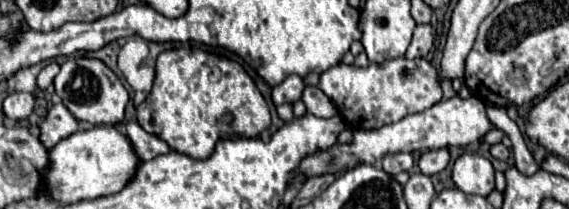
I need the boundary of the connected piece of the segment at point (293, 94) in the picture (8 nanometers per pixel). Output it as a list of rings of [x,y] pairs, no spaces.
[[[298,75],[286,77],[280,85],[272,87],[272,101],[274,105],[284,105],[284,103],[294,103],[302,97],[304,91],[304,81]]]

